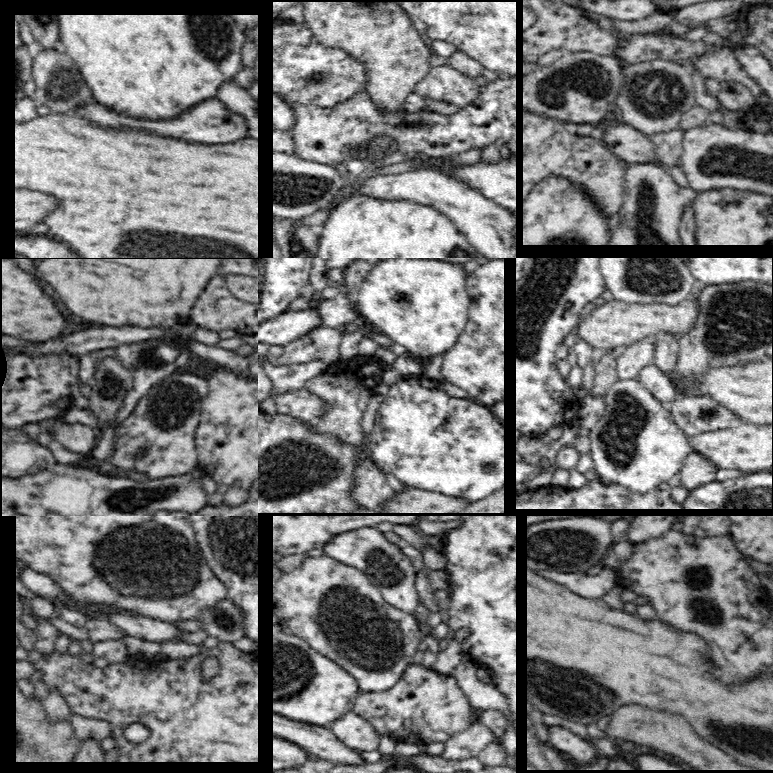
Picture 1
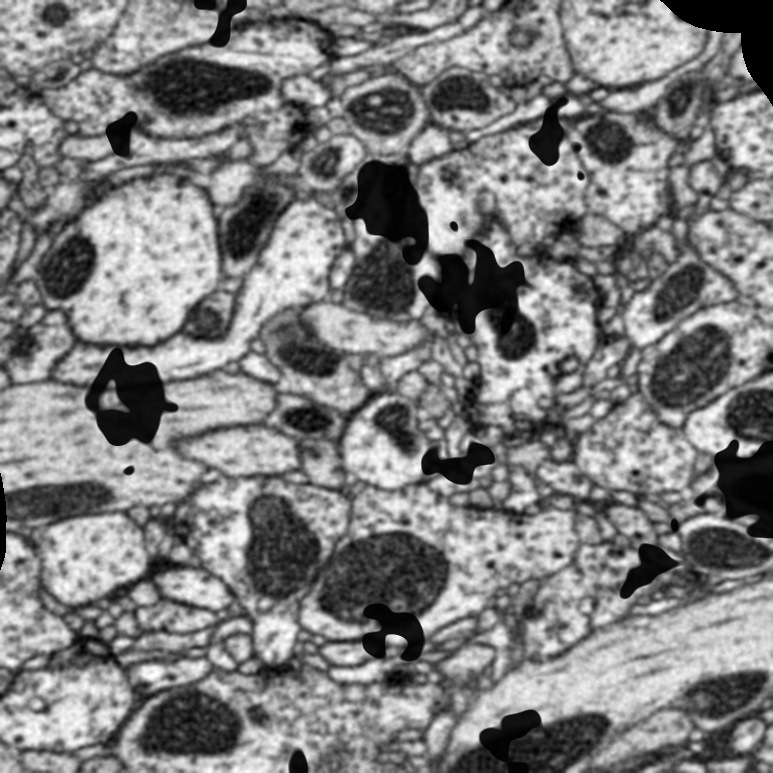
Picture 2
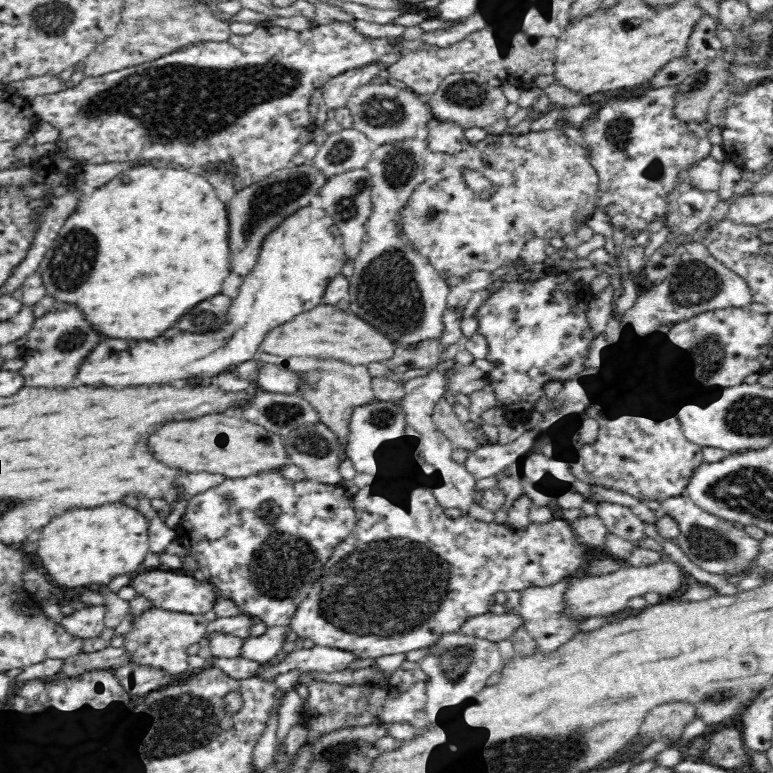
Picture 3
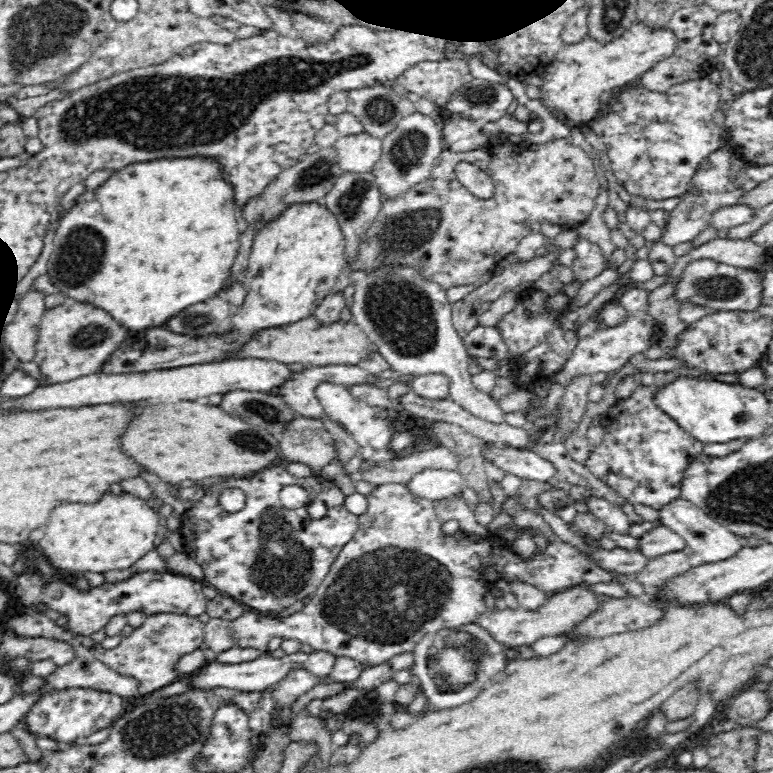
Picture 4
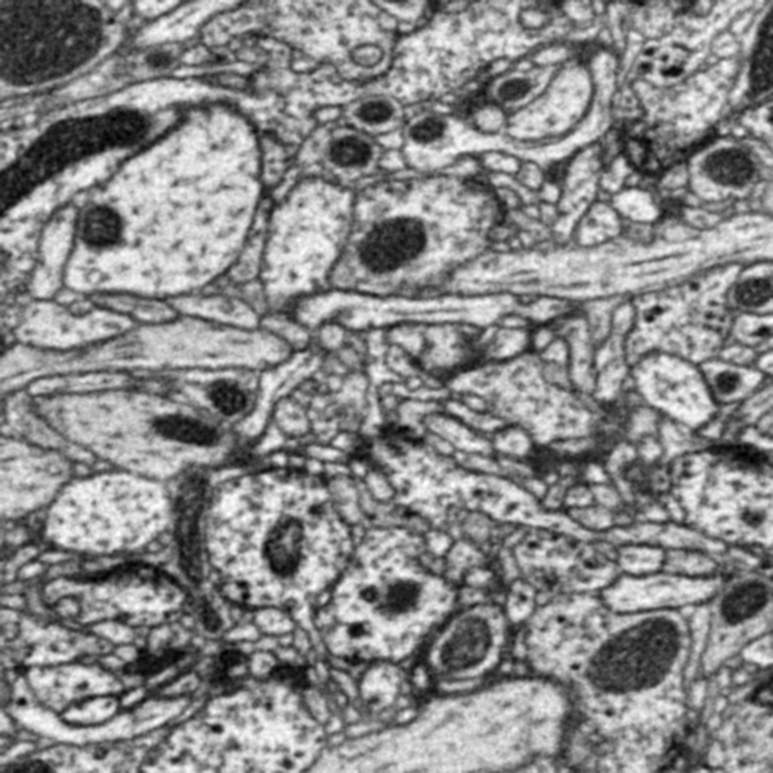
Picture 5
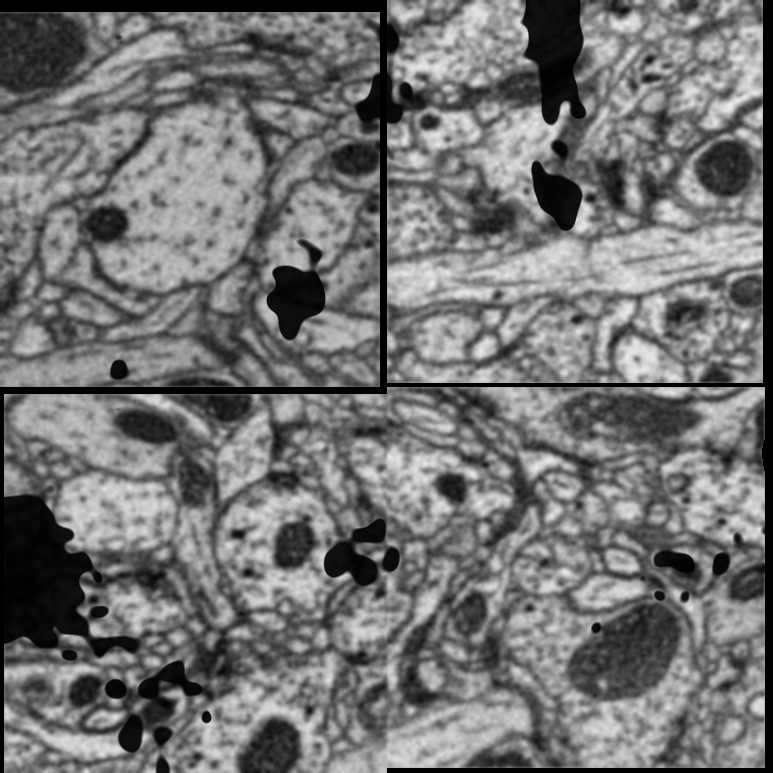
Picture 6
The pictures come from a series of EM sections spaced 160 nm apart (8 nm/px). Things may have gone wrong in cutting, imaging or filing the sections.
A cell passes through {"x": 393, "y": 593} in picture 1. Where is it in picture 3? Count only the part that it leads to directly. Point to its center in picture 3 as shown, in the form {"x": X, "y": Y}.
{"x": 699, "y": 283}

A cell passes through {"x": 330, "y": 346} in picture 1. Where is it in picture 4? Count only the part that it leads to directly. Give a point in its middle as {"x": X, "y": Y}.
{"x": 149, "y": 655}

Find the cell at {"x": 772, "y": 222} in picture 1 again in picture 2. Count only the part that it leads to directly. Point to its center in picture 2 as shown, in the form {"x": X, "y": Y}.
{"x": 294, "y": 270}

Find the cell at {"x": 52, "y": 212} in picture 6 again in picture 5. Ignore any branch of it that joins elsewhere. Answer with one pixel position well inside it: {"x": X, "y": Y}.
{"x": 57, "y": 239}

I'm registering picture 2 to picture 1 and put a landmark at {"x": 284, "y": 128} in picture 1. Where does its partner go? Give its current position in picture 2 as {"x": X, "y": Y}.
{"x": 245, "y": 126}

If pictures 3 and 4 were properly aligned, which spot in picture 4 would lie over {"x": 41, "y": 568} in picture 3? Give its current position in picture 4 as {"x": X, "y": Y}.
{"x": 41, "y": 568}

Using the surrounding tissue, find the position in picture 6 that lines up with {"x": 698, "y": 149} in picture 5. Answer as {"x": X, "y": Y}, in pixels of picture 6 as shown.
{"x": 687, "y": 145}

